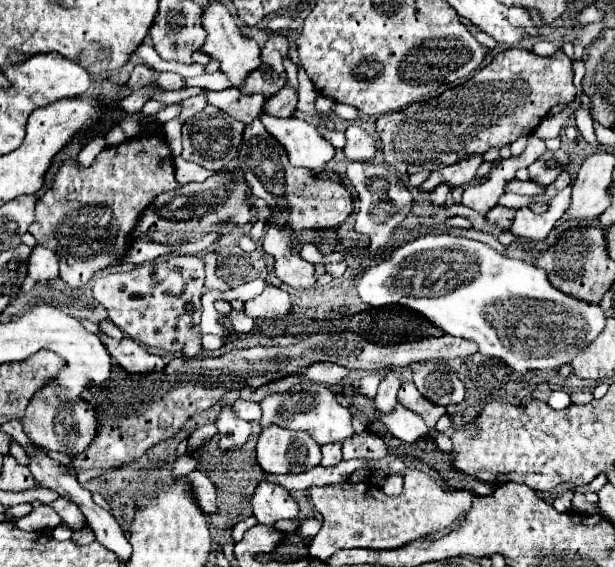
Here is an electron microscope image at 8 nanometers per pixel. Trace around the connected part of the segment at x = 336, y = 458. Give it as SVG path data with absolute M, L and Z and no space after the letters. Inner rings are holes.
M327 443L321 447L321 451L323 451L323 459L321 459L323 467L333 467L341 461L341 445L339 443Z

